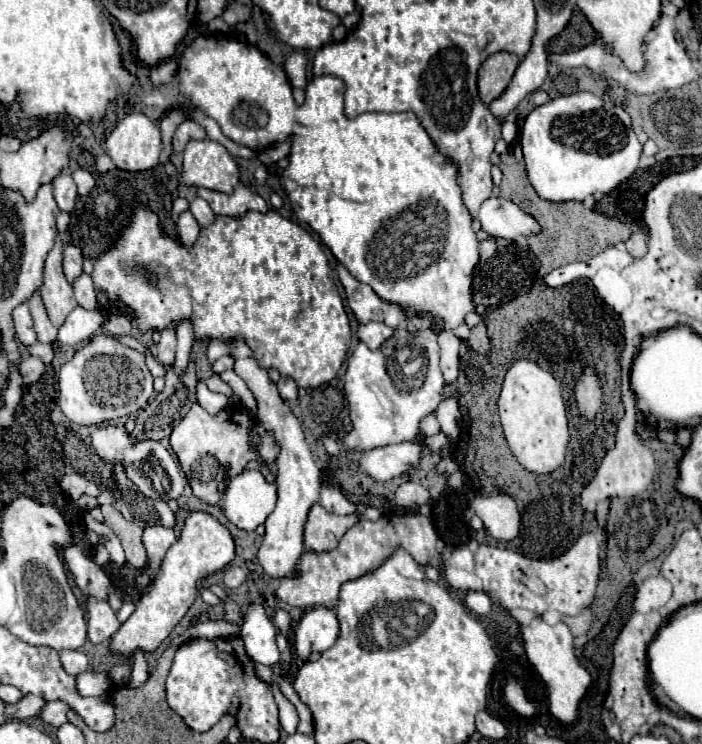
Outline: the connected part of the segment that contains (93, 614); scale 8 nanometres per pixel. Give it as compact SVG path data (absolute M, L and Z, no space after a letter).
M95 598L87 600L87 638L91 644L101 644L105 640L109 640L117 630L119 630L119 622L115 612L111 610L111 606L107 602L99 602Z

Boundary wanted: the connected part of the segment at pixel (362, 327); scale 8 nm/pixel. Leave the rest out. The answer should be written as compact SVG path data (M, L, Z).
M371 322L371 324L359 324L357 336L361 342L365 342L371 350L379 350L381 344L385 340L389 340L395 334L395 328L389 328L385 324L379 322Z

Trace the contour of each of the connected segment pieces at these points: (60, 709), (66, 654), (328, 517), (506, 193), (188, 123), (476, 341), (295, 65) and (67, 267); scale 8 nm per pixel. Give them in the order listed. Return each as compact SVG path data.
M47 702L41 712L41 720L55 728L61 728L67 722L67 710L69 708L63 702Z
M63 650L59 652L59 656L67 674L77 676L87 670L87 656L81 650Z
M319 504L309 510L309 518L305 524L305 540L303 546L309 552L329 552L333 550L341 536L357 522L357 514L351 516L335 516L325 512Z
M511 152L501 154L501 164L499 164L501 172L503 172L503 182L501 182L501 198L515 202L521 210L527 210L527 214L531 214L539 224L541 224L541 232L527 236L527 244L531 248L531 252L539 258L541 262L541 274L547 274L559 266L571 264L571 262L579 262L579 260L589 260L595 254L603 252L605 248L617 244L617 242L625 242L631 236L631 228L625 222L619 222L617 218L609 218L603 216L595 210L589 210L583 206L583 202L571 200L571 202L549 202L545 198L541 198L535 188L531 186L531 182L527 180L527 168L523 162L517 162L515 156Z
M187 118L185 122L179 124L179 128L173 134L173 148L175 148L175 152L183 152L185 144L189 140L203 140L203 138L207 138L205 128L199 126L197 122L193 122L191 118Z
M479 322L479 324L471 330L471 336L469 336L467 344L469 344L475 352L479 352L479 354L489 354L489 352L491 352L491 342L489 342L489 338L487 338L485 324L483 324L483 322Z
M293 52L285 58L283 70L295 88L307 86L307 54Z
M71 244L65 246L63 270L65 270L65 278L67 278L71 284L83 274L83 254L79 252L79 248L75 248L75 246L71 246Z

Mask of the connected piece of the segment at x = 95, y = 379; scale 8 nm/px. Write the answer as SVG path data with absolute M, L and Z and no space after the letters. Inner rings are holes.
M97 334L83 344L59 372L59 406L63 414L83 426L133 416L153 394L153 376L139 350L125 346L117 336ZM113 356L113 358L103 358Z

